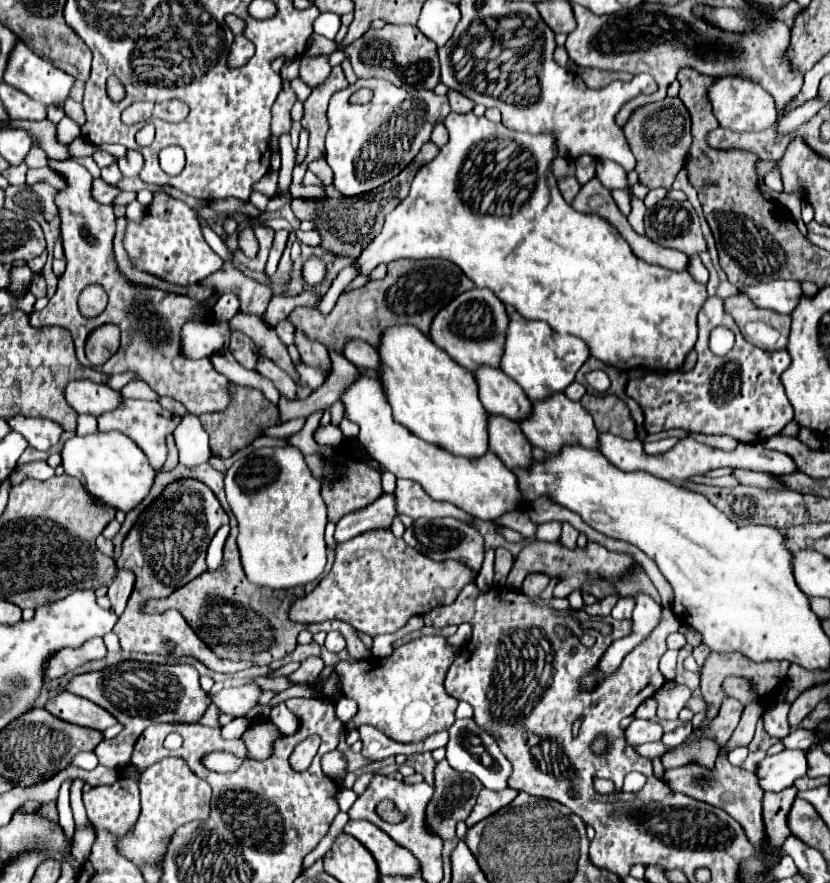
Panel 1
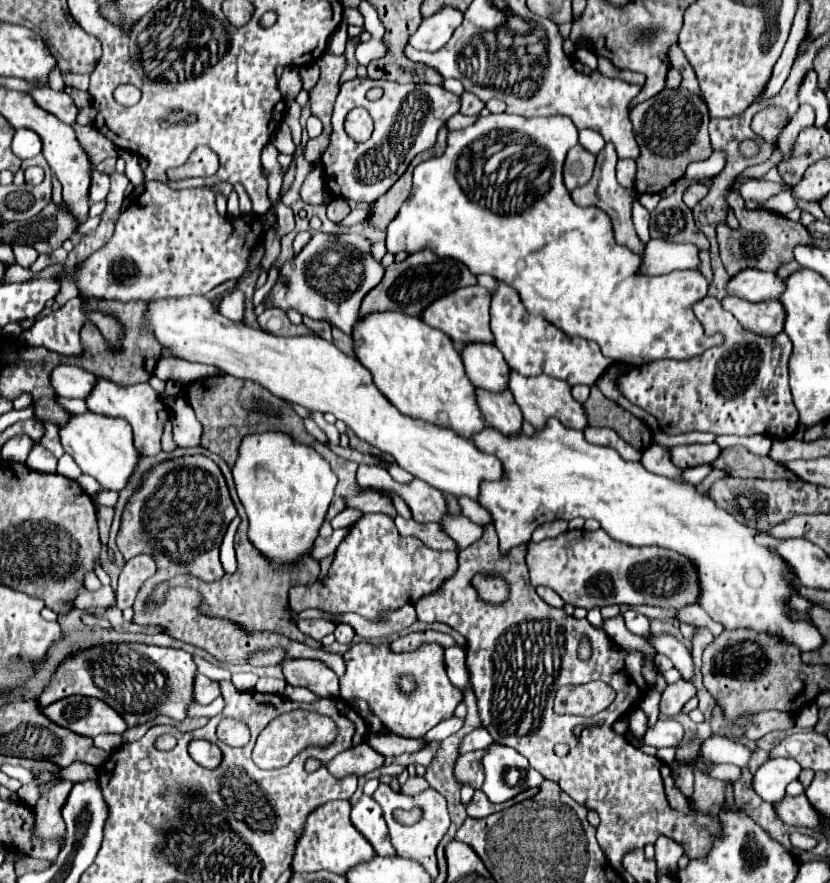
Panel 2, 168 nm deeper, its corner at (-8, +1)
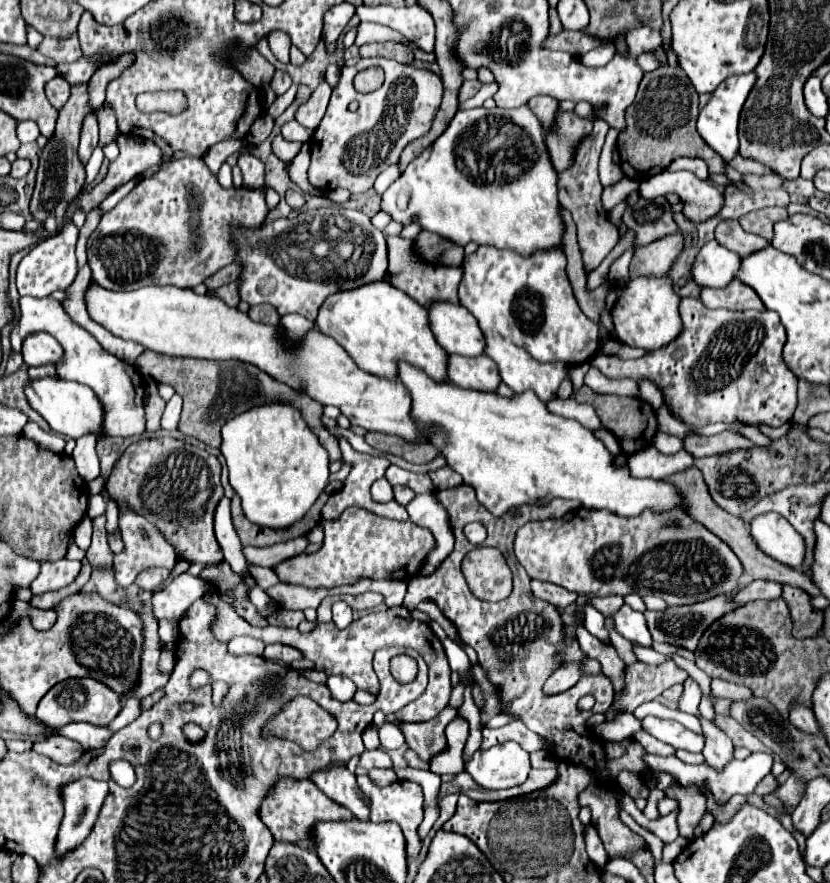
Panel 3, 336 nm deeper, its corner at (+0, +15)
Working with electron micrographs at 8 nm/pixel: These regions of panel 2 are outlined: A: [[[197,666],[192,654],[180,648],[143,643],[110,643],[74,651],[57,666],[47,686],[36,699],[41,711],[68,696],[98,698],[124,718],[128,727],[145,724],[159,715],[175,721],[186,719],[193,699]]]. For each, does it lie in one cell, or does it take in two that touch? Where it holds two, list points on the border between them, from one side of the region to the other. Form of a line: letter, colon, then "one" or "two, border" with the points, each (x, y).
A: one

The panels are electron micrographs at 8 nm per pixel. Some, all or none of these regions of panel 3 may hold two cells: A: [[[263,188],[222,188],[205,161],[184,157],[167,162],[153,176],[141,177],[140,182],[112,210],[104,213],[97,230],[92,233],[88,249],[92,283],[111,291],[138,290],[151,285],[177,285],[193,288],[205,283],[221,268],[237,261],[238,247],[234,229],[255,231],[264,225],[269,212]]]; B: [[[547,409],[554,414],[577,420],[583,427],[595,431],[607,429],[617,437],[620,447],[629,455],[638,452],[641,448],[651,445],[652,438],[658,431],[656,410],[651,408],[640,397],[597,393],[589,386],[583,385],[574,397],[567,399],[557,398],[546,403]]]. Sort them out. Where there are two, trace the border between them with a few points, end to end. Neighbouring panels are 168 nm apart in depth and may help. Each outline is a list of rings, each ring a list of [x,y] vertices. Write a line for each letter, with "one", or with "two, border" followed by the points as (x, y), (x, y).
A: one
B: two, border (573, 399), (588, 403), (604, 428)

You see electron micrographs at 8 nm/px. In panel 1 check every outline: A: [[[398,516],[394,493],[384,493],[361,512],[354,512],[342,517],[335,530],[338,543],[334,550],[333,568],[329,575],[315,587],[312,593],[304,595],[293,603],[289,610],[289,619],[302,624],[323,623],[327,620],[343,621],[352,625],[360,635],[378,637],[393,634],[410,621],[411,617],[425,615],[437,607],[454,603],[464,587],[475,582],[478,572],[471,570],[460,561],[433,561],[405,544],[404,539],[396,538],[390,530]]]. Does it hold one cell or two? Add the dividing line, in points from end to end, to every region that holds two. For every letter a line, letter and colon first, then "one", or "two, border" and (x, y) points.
A: two, border (389, 529), (376, 528), (366, 530), (338, 543)

